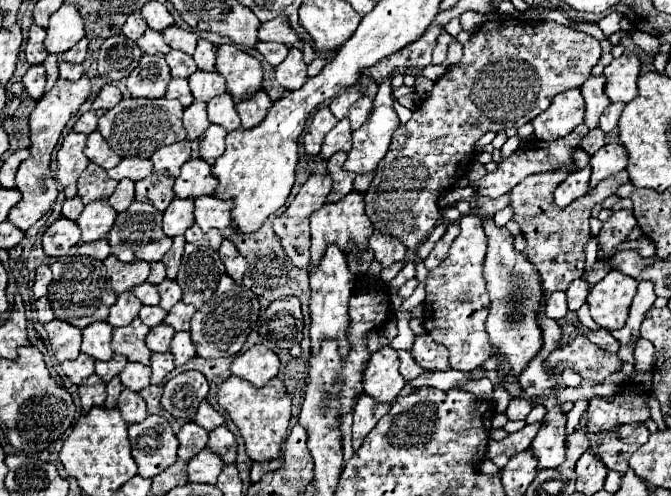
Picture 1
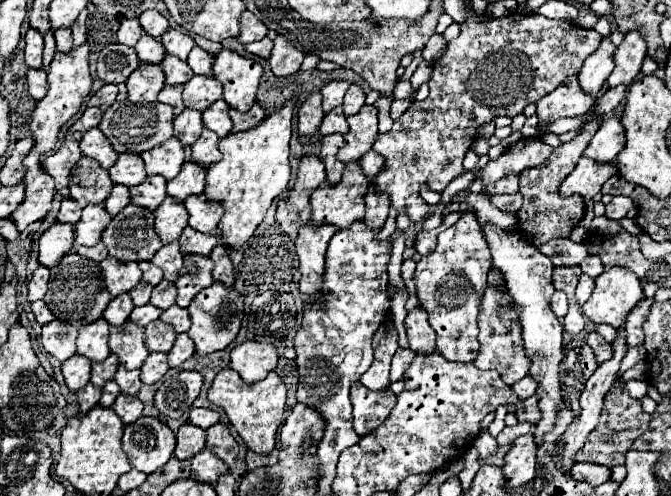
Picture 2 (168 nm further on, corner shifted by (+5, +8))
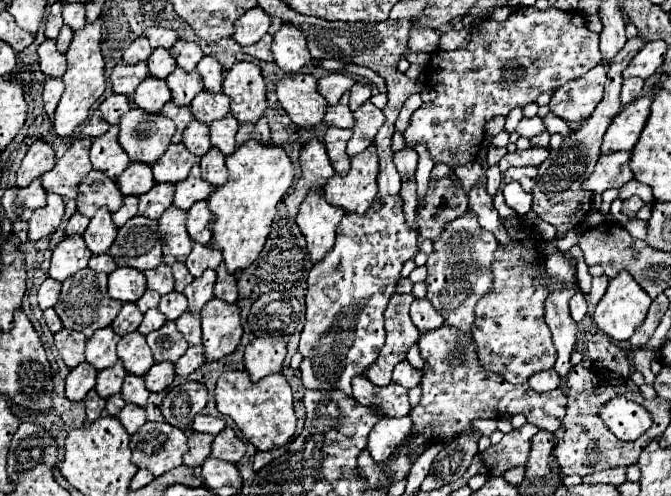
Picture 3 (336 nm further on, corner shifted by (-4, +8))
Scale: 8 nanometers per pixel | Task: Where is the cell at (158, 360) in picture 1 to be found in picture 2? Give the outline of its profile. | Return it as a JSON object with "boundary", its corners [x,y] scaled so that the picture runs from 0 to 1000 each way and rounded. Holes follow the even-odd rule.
{"boundary":[[[222,714],[216,734],[210,738],[210,770],[213,774],[231,774],[234,766],[240,766],[240,758],[249,750],[249,714]]]}

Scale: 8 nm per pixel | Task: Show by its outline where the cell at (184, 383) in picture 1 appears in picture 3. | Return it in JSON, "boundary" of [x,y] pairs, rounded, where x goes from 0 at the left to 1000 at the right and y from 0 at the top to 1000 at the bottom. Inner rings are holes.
{"boundary":[[[277,770],[256,782],[247,794],[238,827],[250,855],[274,867],[286,855],[289,839],[304,827],[307,810],[310,810],[307,778],[301,778],[298,770]]]}

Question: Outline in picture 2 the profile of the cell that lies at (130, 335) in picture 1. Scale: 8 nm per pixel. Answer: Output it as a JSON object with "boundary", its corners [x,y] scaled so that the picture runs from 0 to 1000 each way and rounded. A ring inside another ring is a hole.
{"boundary":[[[195,645],[180,653],[177,661],[165,661],[162,702],[168,714],[177,718],[177,730],[192,746],[210,742],[216,722],[222,718],[222,706],[213,698],[213,661]]]}

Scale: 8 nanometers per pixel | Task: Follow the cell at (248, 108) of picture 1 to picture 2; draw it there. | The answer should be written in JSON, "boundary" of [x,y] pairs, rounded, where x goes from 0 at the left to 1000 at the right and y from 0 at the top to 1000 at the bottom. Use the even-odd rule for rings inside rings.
{"boundary":[[[380,206],[371,226],[344,222],[341,230],[344,230],[344,242],[347,242],[347,262],[344,266],[359,266],[359,262],[371,262],[371,258],[383,254],[395,238],[395,218],[386,214],[386,206]]]}

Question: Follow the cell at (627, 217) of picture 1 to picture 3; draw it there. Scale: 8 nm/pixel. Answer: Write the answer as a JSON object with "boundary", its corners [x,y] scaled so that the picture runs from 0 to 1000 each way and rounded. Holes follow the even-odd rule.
{"boundary":[[[942,395],[942,399],[930,403],[930,411],[927,411],[927,431],[933,431],[936,440],[945,440],[948,427],[951,427],[957,415],[960,415],[960,407],[957,407],[951,395]]]}

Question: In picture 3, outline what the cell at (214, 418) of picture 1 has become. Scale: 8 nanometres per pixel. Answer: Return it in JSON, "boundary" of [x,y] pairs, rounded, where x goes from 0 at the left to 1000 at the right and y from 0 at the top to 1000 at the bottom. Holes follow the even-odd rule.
{"boundary":[[[295,835],[295,843],[289,843],[286,851],[286,867],[289,871],[304,871],[304,875],[325,875],[331,863],[337,863],[334,843],[319,843],[319,839],[304,839]]]}

